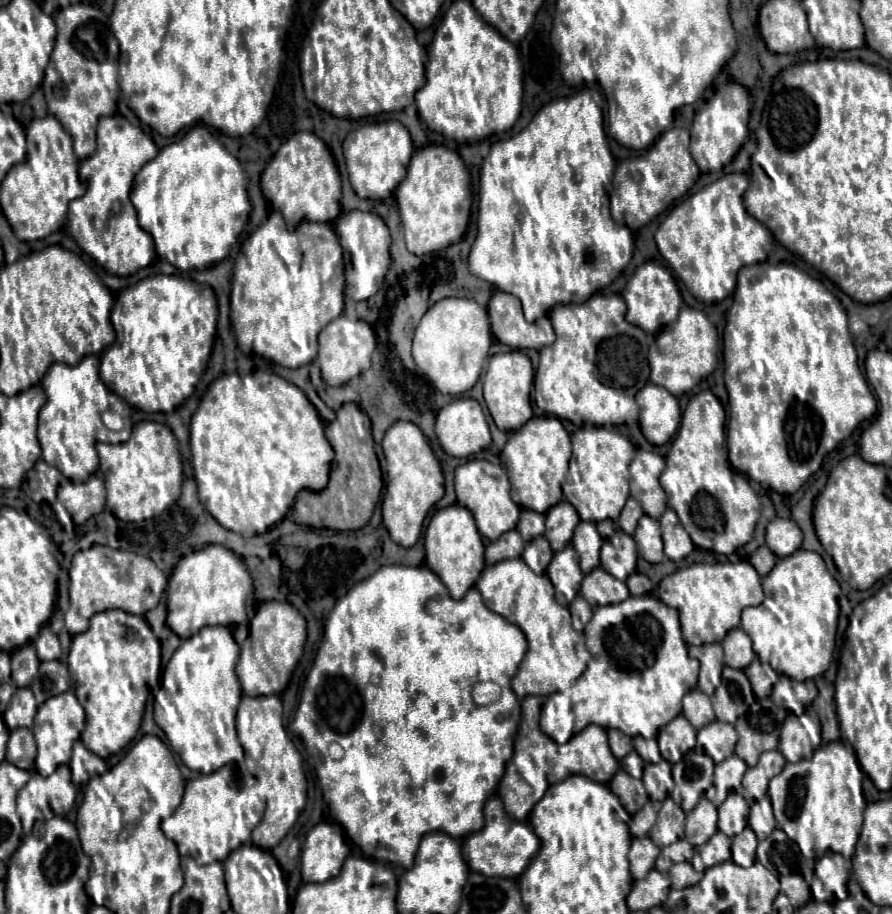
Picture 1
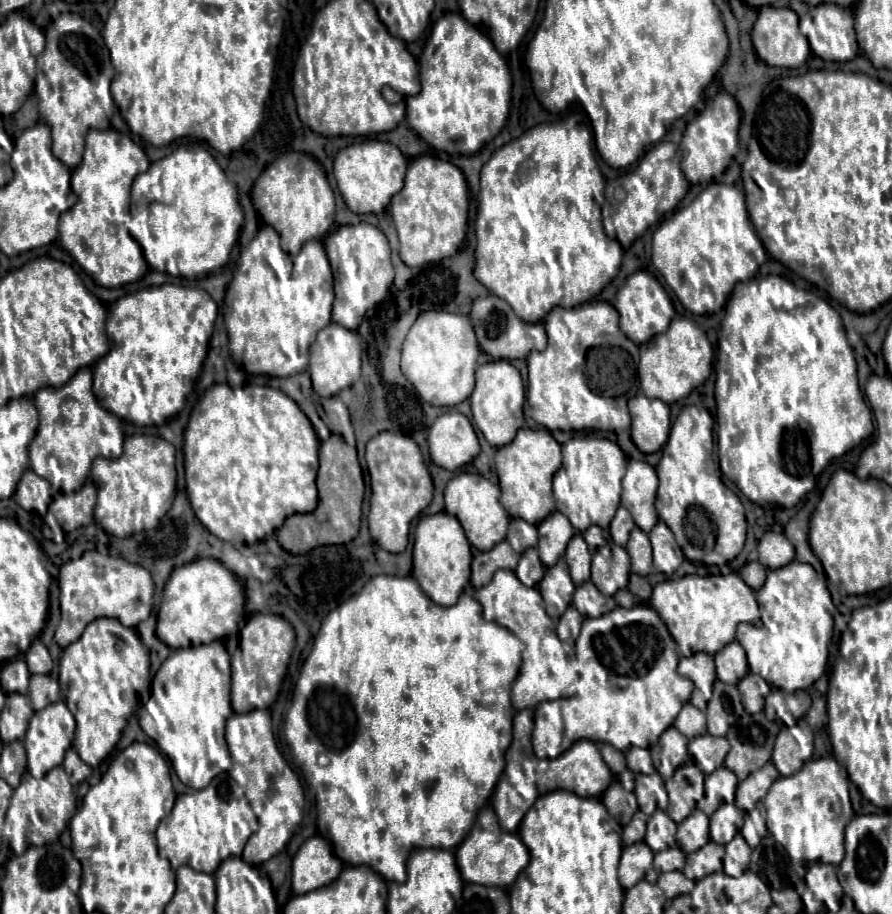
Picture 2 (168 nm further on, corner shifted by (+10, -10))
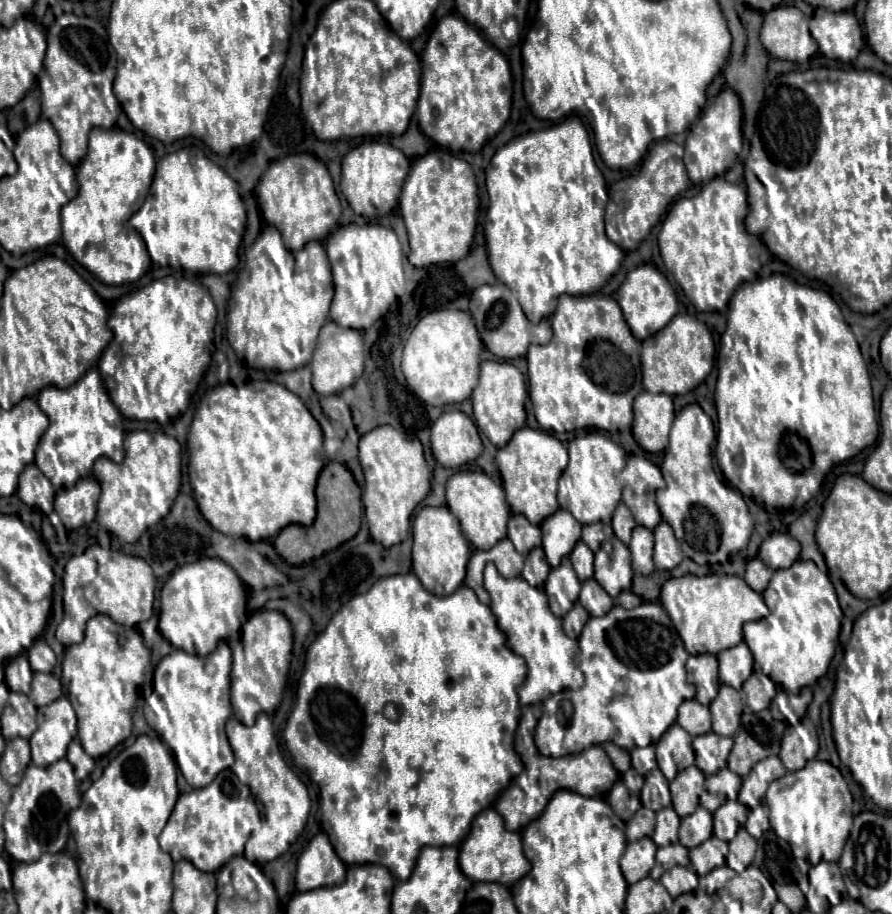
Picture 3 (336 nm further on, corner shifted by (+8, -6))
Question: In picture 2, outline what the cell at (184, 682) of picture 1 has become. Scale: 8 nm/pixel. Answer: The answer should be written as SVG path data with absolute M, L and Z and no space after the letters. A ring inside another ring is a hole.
M213 641L213 643L201 645L201 647L177 649L173 655L169 655L163 661L161 669L157 671L157 675L152 680L151 697L140 710L141 729L157 743L161 753L169 757L177 777L193 789L207 787L213 777L217 777L223 771L229 771L233 765L229 751L225 747L225 721L233 713L230 685L230 655L227 655L221 641Z

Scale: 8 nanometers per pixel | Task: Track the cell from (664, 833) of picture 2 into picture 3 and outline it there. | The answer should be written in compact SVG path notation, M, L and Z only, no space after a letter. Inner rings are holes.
M671 807L661 809L657 813L657 823L655 823L655 833L653 833L653 841L659 847L667 847L677 843L677 831L679 831L679 815L675 815L675 811Z

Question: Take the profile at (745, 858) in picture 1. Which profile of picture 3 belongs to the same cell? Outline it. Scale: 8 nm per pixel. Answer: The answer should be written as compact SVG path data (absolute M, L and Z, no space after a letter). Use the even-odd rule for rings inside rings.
M741 827L739 835L729 843L729 855L727 855L727 865L741 873L745 867L751 865L753 857L755 857L755 849L757 849L757 841Z

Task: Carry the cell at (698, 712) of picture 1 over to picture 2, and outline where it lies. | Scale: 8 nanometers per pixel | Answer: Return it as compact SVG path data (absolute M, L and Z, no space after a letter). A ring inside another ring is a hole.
M685 703L683 709L679 711L675 723L677 731L681 731L687 739L695 739L697 735L705 735L707 733L707 723L705 723L705 713L697 711L697 707L693 707L691 703Z

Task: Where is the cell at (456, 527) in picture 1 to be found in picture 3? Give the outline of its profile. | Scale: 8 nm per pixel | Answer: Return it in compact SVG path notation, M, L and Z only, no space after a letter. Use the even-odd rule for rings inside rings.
M423 507L413 519L413 573L433 595L451 595L465 579L469 543L461 535L459 521L447 507Z

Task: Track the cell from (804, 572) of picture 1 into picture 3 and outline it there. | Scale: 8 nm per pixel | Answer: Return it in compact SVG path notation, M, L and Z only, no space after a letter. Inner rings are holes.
M795 561L791 567L773 573L763 597L771 611L769 619L743 625L743 639L751 647L754 670L765 673L787 691L815 685L833 659L841 629L843 613L833 583L813 561Z

